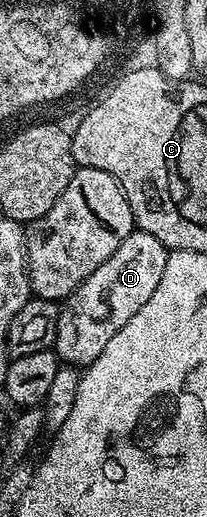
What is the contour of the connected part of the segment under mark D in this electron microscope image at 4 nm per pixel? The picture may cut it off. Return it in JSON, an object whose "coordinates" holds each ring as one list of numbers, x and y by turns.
{"coordinates":[[133,230,124,241,120,241,120,249,95,269,72,294,61,304,60,321,56,325,56,341,52,348,63,364,70,364,85,369,104,353,104,348,129,319,152,297,156,285,160,285,160,276,164,273,164,265,168,265,170,252,164,244,156,241,152,233]]}

